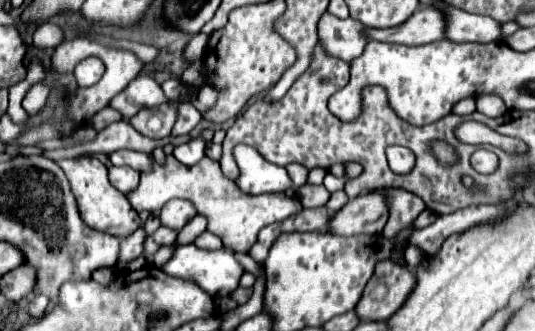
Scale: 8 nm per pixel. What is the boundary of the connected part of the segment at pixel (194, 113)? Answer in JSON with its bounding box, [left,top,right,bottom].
[172,102,202,136]

